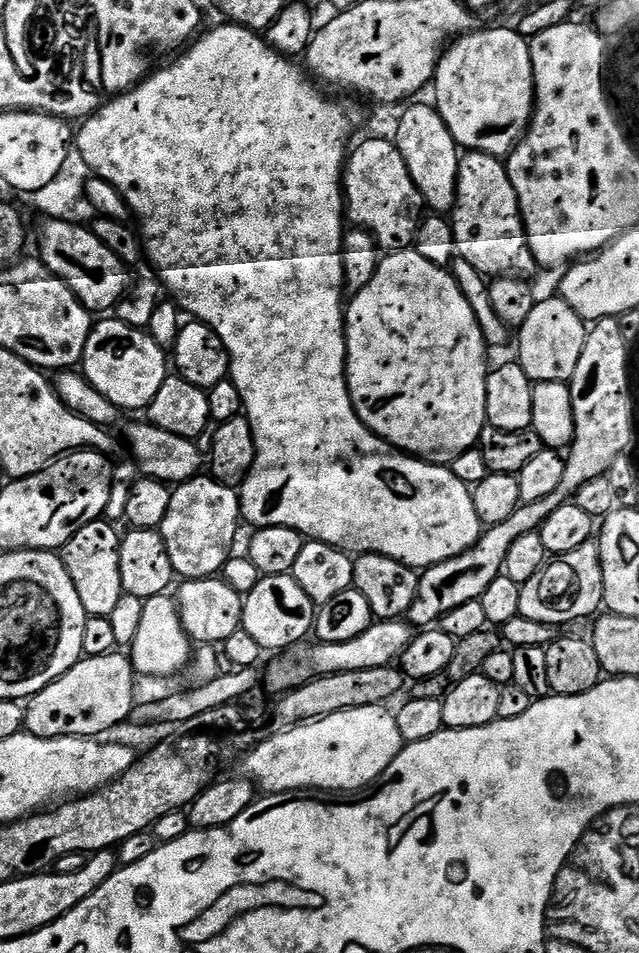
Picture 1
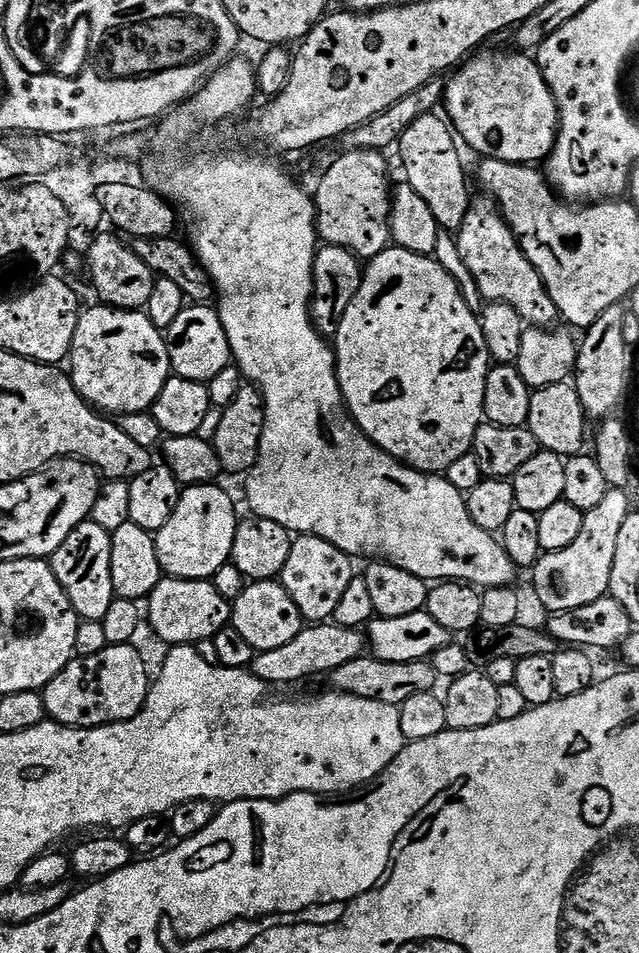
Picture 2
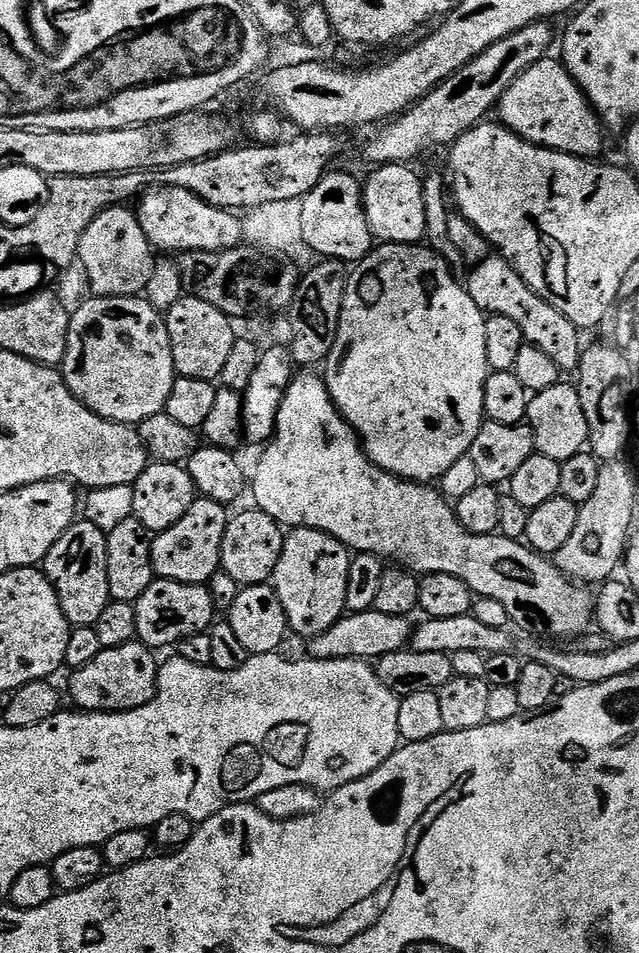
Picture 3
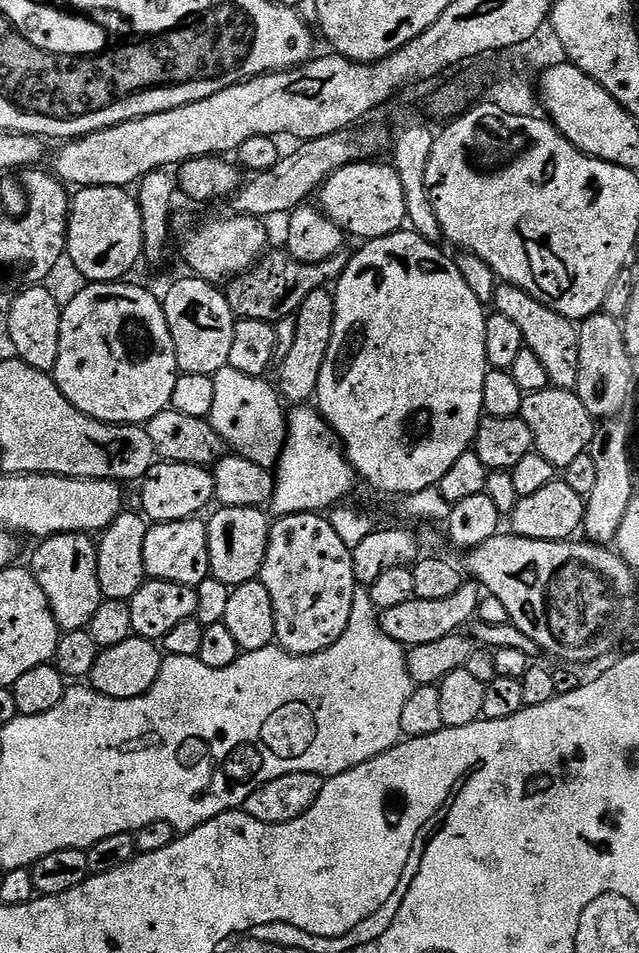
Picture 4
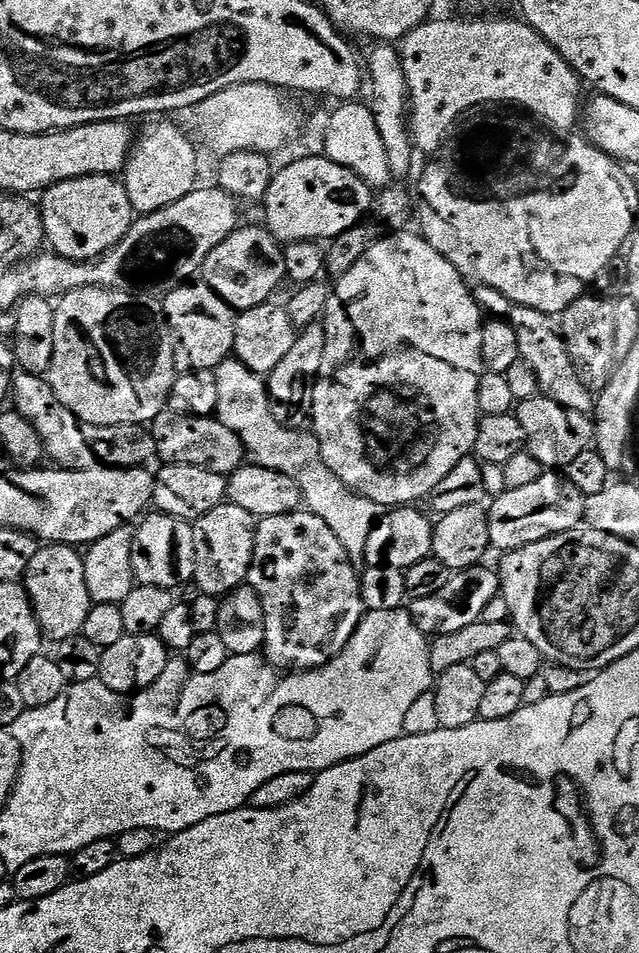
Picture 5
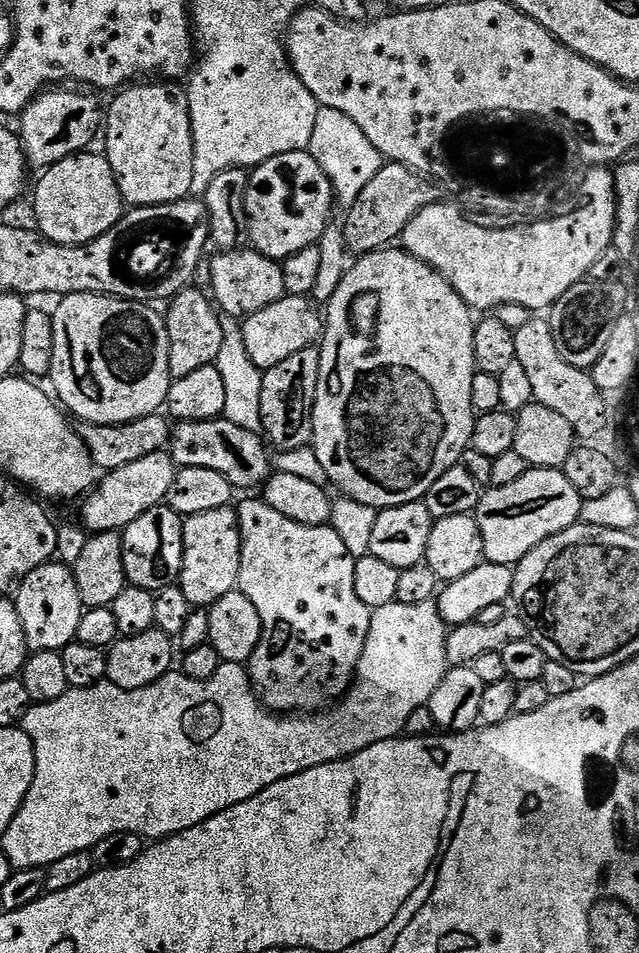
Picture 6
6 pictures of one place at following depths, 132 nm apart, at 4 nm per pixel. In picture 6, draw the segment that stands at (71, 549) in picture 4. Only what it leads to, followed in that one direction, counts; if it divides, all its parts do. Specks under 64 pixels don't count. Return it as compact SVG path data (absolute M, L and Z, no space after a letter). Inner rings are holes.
M49 562L30 570L14 593L14 603L26 642L32 652L60 652L73 643L78 634L78 622L82 622L85 606L78 594L76 573L64 564Z

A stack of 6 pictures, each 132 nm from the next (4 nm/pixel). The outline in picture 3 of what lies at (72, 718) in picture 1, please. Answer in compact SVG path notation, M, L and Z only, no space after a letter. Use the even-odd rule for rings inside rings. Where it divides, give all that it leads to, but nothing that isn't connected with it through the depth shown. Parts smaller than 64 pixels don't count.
M134 639L129 644L104 648L86 666L75 669L68 680L68 692L77 709L86 712L125 712L146 706L156 697L157 653Z

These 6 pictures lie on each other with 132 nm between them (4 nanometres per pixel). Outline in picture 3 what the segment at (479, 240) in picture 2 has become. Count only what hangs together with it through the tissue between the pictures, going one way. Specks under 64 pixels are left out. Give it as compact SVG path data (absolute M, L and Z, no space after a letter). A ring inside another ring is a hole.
M489 254L469 272L472 273L469 274L468 280L466 279L466 287L478 310L488 316L510 318L522 329L524 342L534 345L538 350L542 350L542 354L548 355L554 366L560 368L561 373L575 373L579 369L580 356L585 349L585 345L580 344L581 329L576 328L574 322L566 318L566 314L554 310L554 306L550 306L546 298L534 294L534 290L526 286L522 274L514 270L512 263L499 254Z

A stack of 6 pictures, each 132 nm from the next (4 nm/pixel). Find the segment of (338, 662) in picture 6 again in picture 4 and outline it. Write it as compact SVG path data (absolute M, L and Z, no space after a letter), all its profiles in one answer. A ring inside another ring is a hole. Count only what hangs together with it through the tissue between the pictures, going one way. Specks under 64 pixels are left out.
M314 512L279 517L271 525L266 558L258 578L266 590L270 590L270 602L274 602L275 643L279 647L292 656L309 656L334 646L334 642L342 638L350 622L350 610L354 610L354 590L358 585L352 549L342 542L342 538L338 538L331 519Z

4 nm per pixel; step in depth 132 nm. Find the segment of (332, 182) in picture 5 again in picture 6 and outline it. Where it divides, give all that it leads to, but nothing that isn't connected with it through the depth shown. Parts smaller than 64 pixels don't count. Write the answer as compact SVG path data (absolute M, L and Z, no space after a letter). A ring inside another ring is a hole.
M309 151L278 154L257 164L248 178L245 202L251 247L271 260L283 262L290 254L306 250L306 246L319 245L320 236L333 219L332 202L331 180Z

